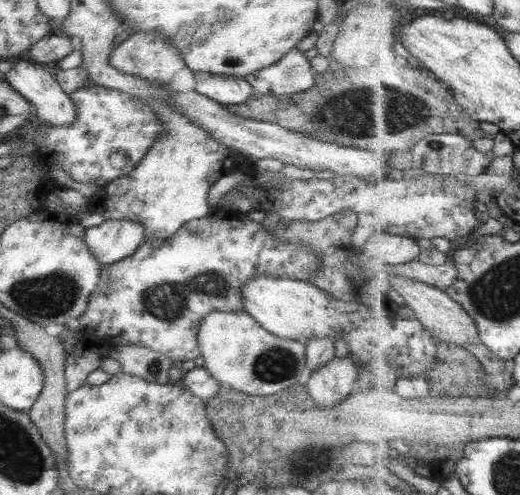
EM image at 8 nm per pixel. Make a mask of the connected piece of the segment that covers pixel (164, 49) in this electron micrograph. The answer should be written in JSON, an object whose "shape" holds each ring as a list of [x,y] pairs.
{"shape":[[[141,31],[128,36],[113,48],[109,54],[109,65],[114,70],[129,73],[136,78],[143,78],[155,84],[169,85],[172,76],[183,67],[183,60],[176,47],[172,47],[172,43],[168,43],[168,39],[164,39],[164,36],[156,35],[156,32]]]}

